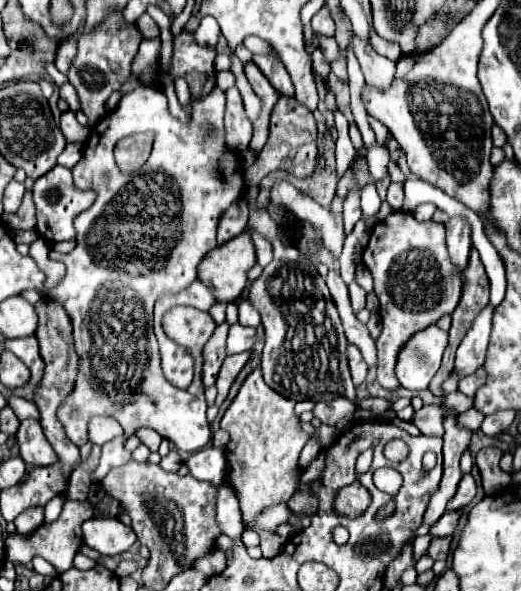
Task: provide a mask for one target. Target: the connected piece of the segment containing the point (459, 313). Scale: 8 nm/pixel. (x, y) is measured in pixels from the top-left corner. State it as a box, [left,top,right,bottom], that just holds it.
[429,248,489,398]

